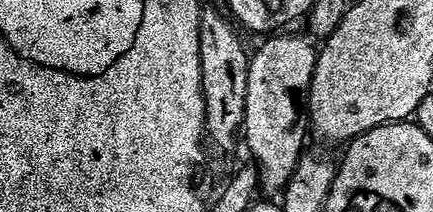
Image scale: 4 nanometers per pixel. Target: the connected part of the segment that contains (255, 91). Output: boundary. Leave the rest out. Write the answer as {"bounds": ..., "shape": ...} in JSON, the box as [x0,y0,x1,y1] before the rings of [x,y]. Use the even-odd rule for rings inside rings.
{"bounds":[242,35,318,195],"shape":[[[272,35],[267,38],[268,41],[260,50],[251,54],[250,60],[252,66],[250,67],[250,83],[246,87],[246,111],[244,112],[244,123],[242,126],[242,137],[248,140],[248,149],[252,152],[251,160],[254,162],[257,169],[260,170],[260,183],[263,192],[276,193],[276,195],[283,194],[284,190],[288,188],[290,179],[294,175],[294,171],[298,167],[300,158],[304,156],[306,152],[306,146],[304,146],[304,140],[307,139],[308,133],[310,137],[310,117],[306,112],[306,106],[308,104],[308,95],[312,92],[312,80],[314,79],[314,71],[316,70],[316,59],[318,56],[317,46],[312,46],[313,42],[309,40],[307,36],[304,37],[280,37],[284,35]]]}

